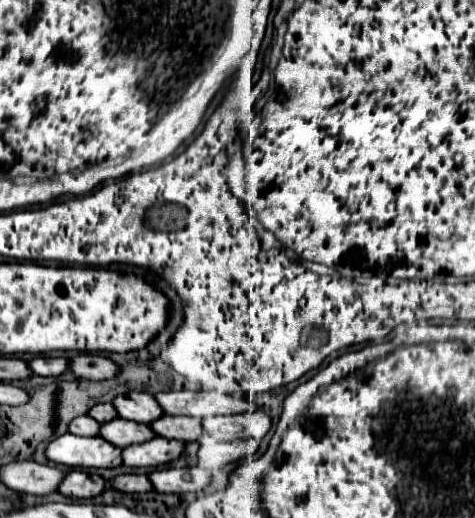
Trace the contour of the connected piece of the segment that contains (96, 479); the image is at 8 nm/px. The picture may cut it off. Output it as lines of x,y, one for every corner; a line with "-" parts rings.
72,469
60,481
58,491
72,499
88,499
88,497
94,497
104,491
104,479
100,475

